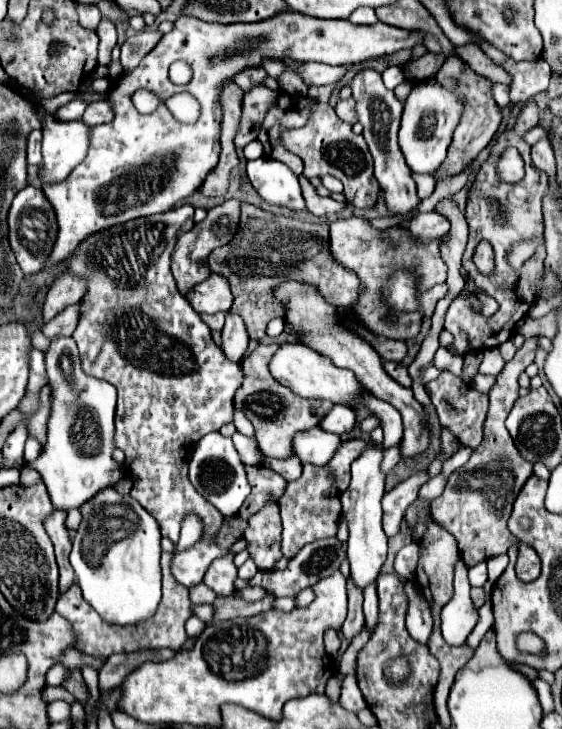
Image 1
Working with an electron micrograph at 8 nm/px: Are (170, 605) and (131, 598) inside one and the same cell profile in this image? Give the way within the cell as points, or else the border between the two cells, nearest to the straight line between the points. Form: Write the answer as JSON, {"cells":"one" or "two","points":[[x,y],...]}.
{"cells":"two","points":[[79,585],[84,599],[98,612],[98,615],[104,621],[124,626],[148,620],[154,615],[161,601],[162,574],[160,559],[162,551]]}

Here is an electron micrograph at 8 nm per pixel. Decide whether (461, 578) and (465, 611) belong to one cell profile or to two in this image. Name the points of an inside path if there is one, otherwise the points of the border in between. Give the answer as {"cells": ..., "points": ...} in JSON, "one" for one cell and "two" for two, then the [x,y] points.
{"cells":"one","points":[[462,595]]}

